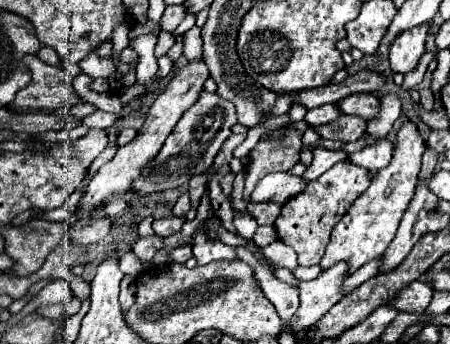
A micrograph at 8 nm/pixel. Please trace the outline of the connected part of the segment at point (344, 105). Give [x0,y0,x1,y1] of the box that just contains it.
[335,94,379,118]

